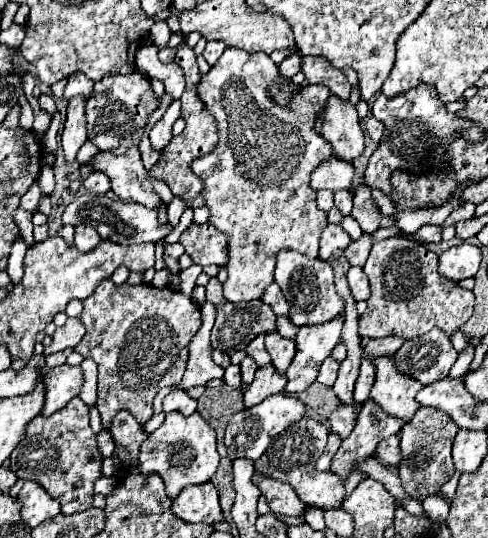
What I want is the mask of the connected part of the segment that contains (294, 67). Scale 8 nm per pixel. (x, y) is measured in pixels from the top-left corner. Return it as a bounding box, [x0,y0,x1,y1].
[279,51,301,77]

